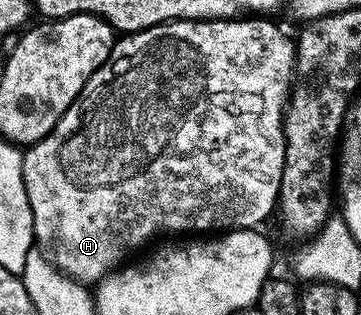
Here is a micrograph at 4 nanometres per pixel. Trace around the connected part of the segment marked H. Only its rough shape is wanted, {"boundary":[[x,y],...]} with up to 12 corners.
{"boundary":[[267,17],[124,34],[23,151],[84,285],[154,235],[255,229],[295,44]]}

